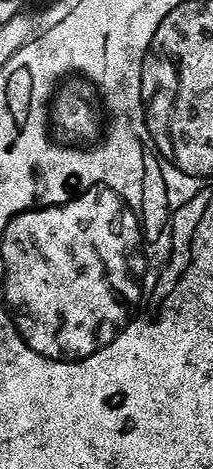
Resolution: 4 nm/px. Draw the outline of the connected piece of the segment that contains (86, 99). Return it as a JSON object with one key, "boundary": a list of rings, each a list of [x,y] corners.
{"boundary":[[[66,71],[63,79],[53,84],[53,90],[45,100],[45,110],[45,138],[61,153],[96,155],[105,149],[109,133],[113,133],[113,112],[105,101],[103,83],[91,83],[84,71]]]}

